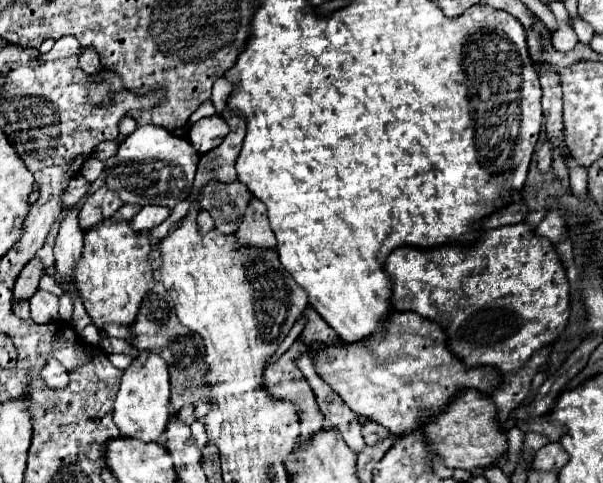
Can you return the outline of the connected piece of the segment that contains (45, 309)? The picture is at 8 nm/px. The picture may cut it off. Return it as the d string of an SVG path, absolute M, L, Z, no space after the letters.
M37 291L35 297L29 299L31 303L31 319L35 319L35 323L51 323L53 319L57 319L57 311L59 311L59 299L57 295L49 293L49 291Z

